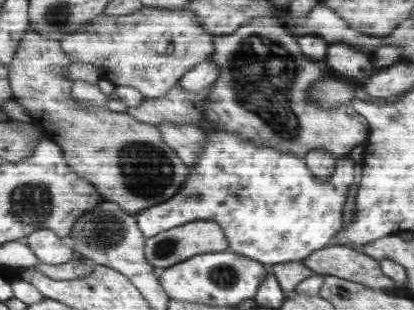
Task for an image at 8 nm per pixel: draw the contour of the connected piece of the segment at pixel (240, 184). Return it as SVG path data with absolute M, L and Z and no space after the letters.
M213 129L213 132L209 134L205 133L206 143L204 143L204 151L202 155L198 157L196 165L189 169L188 179L182 187L177 189L177 193L168 198L168 201L156 205L156 207L150 207L136 215L137 223L141 228L143 235L148 239L155 235L161 234L162 232L172 230L178 226L184 226L188 222L199 222L199 221L214 221L219 223L223 229L223 232L227 235L230 246L229 249L240 255L245 255L250 259L258 260L260 263L265 264L267 267L271 267L277 263L286 263L293 261L301 261L301 259L308 258L313 251L321 250L326 247L334 236L338 234L339 229L343 227L343 209L346 203L346 197L348 195L348 189L350 185L354 183L354 161L352 159L338 159L335 163L335 173L330 175L328 181L320 181L316 179L310 168L306 167L305 159L298 159L296 155L290 155L290 153L280 153L276 149L266 149L266 147L256 147L254 143L242 139L242 136L237 136L232 132L222 131Z

